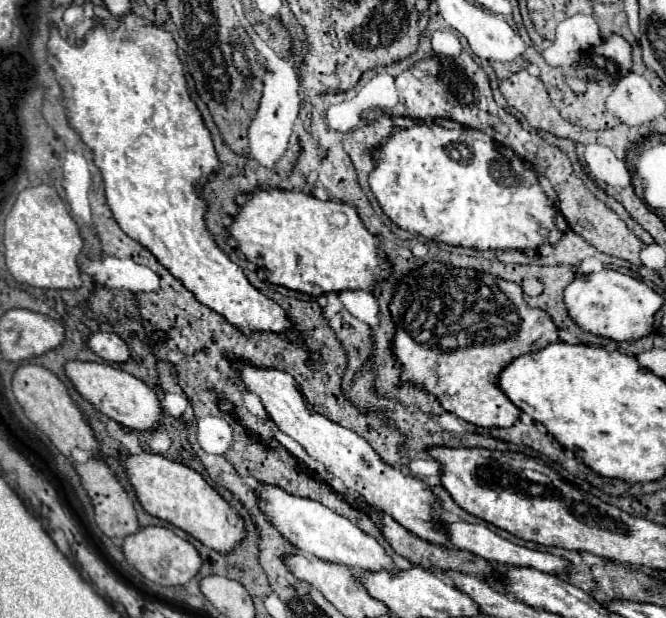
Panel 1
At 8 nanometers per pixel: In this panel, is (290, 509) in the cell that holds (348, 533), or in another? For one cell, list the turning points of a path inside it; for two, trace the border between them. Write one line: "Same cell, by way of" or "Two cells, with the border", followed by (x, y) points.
Same cell, by way of (319, 521)

